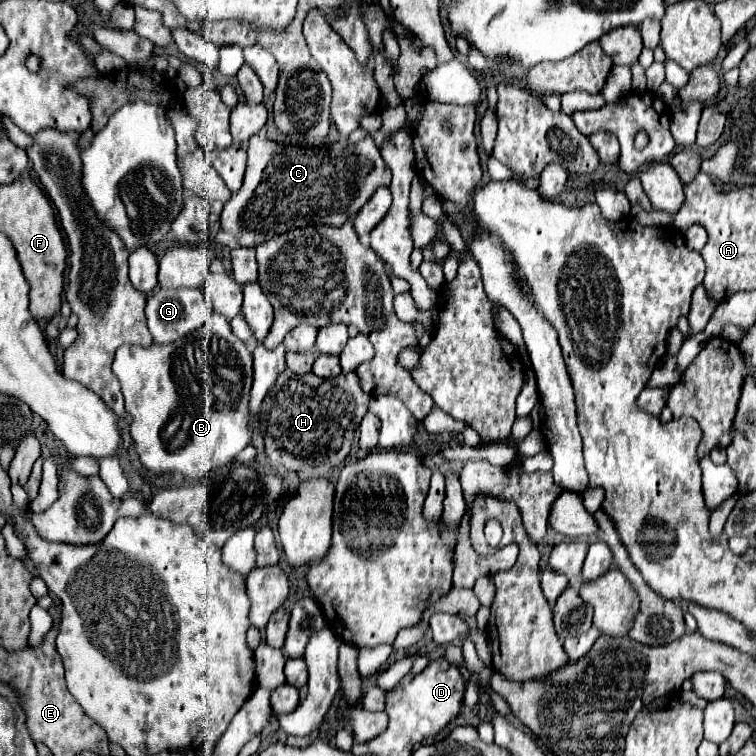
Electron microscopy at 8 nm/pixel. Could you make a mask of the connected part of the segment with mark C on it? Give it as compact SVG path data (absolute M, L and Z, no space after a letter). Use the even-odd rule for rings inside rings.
M260 135L248 139L246 151L246 173L240 191L236 191L230 201L224 205L222 211L222 231L230 233L236 245L256 247L268 241L272 235L286 233L296 227L306 227L314 223L326 223L340 227L344 221L352 219L360 207L372 197L372 193L382 187L390 185L392 173L384 165L384 159L374 143L372 137L362 139L360 143L346 143L338 141L334 145L308 145L308 143L276 143L268 141Z

